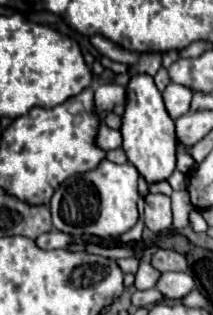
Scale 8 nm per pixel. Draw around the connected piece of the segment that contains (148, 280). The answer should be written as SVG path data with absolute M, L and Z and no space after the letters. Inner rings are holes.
M146 247L146 249L140 249L140 257L142 257L142 263L136 271L136 281L134 281L134 287L136 289L150 289L156 285L160 273L150 265L150 255L156 251L156 247Z

